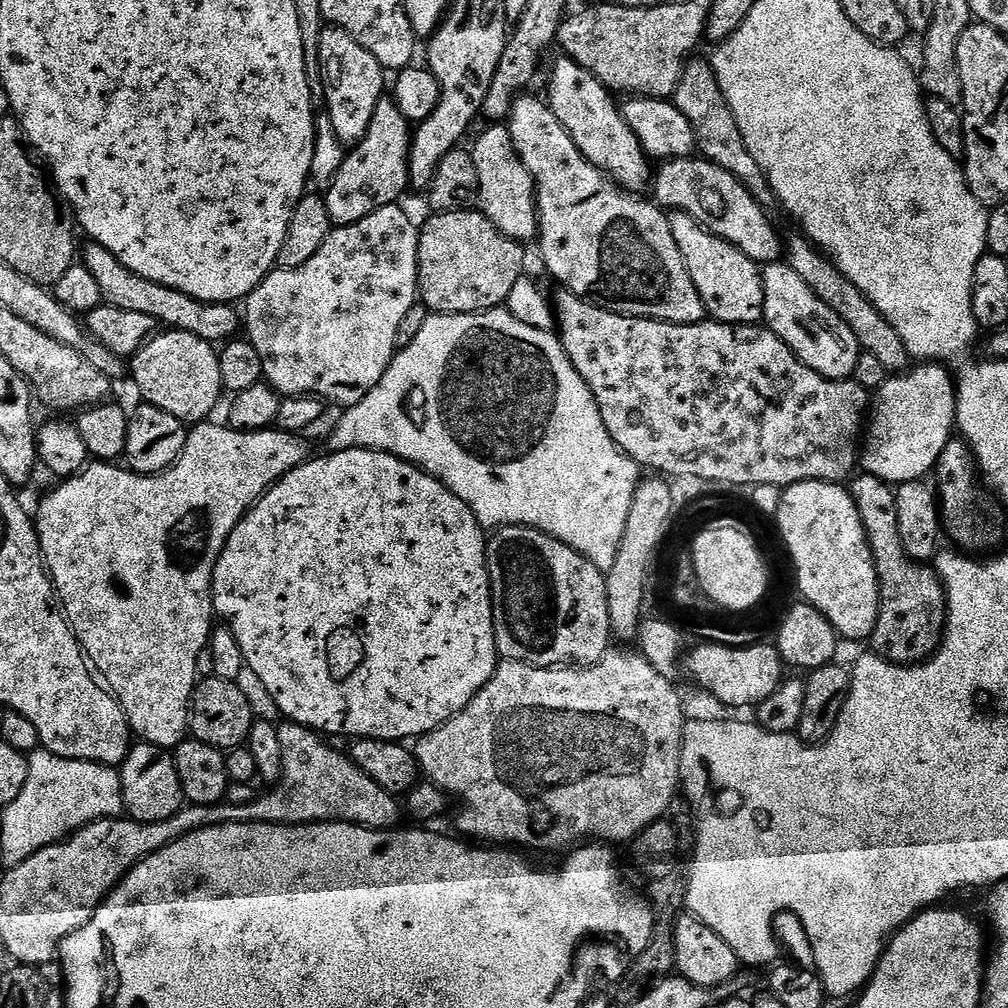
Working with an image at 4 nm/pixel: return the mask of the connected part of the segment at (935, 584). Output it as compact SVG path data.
M860 474L851 481L850 491L862 518L880 583L878 622L874 622L870 637L871 651L892 664L921 664L923 660L929 660L944 641L944 624L948 620L944 583L936 575L935 567L911 560L906 554L898 530L898 502L893 485L882 478Z

